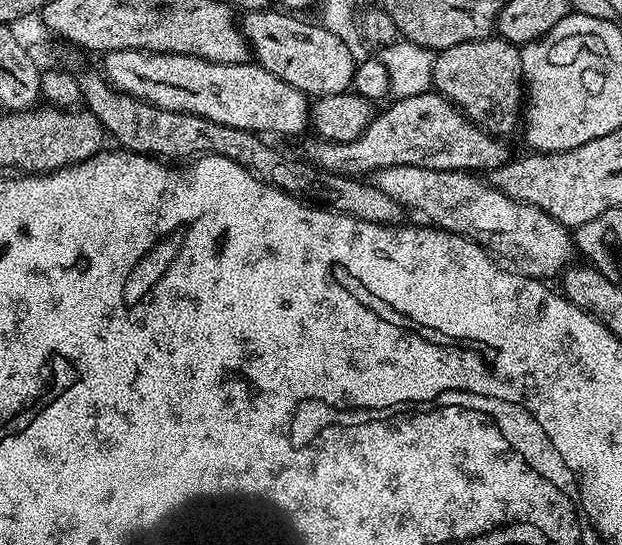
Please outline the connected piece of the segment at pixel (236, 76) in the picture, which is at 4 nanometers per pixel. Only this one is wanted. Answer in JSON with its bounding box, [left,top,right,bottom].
[103,51,310,135]

